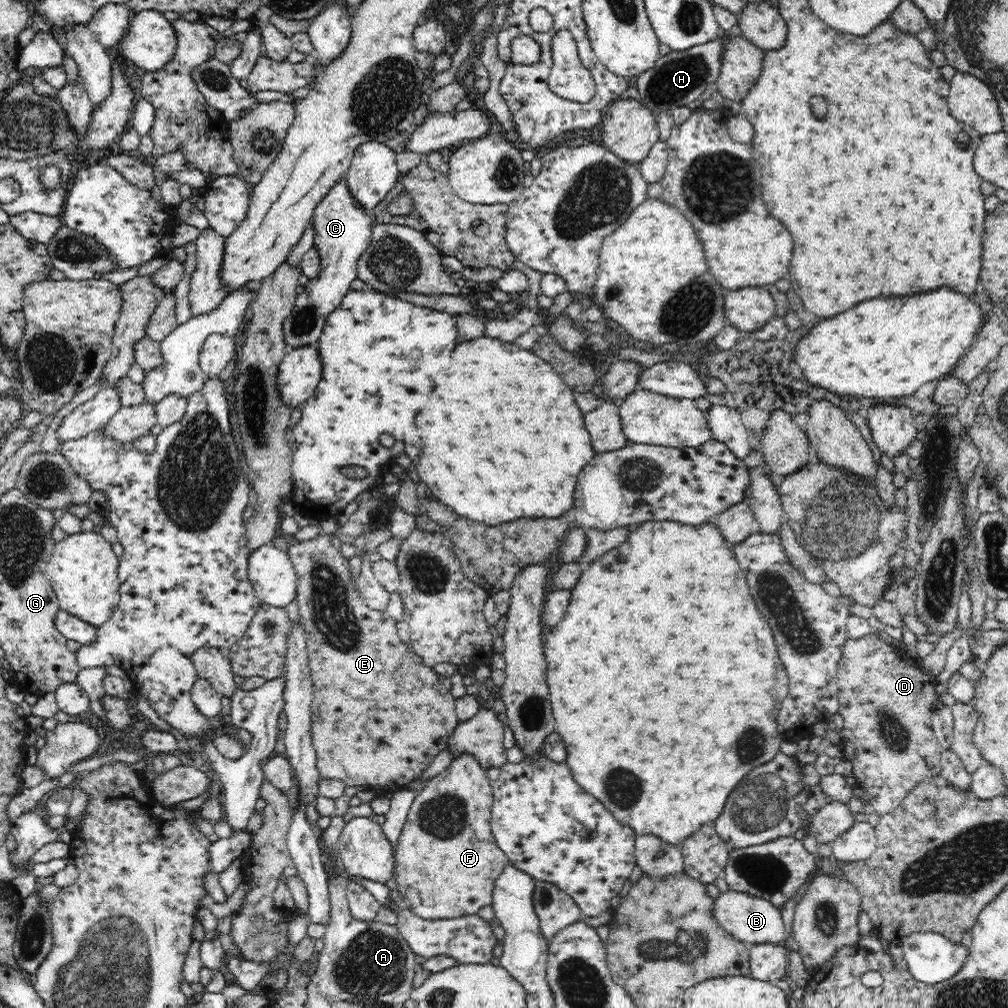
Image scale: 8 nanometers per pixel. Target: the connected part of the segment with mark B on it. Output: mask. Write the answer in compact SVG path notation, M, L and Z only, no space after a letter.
M727 888L714 900L714 915L726 932L749 946L760 943L778 945L779 942L790 941L790 934L786 931L780 910L768 899Z

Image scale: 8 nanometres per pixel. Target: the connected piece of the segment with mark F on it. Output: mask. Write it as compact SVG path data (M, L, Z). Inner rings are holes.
M470 752L456 755L443 774L424 783L410 807L398 842L393 846L396 860L394 879L398 883L402 908L424 920L440 920L477 915L480 909L492 906L496 879L508 863L491 831L492 803L493 789L487 770Z

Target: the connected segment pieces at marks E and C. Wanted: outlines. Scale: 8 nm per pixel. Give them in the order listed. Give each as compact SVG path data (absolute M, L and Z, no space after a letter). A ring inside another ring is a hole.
M320 531L314 538L293 544L288 554L295 568L297 576L297 601L299 618L306 629L306 644L309 658L309 669L311 670L311 681L313 686L314 701L311 707L311 740L316 754L316 765L321 779L337 779L344 782L348 787L369 787L377 791L384 788L406 787L420 774L431 766L434 757L449 746L449 739L459 725L455 712L456 697L444 687L440 675L431 666L426 666L420 657L415 656L408 645L398 635L397 621L390 617L386 611L374 610L366 606L360 596L356 580L352 579L350 562L346 556L340 553L340 548L332 542L331 533Z
M345 178L338 179L316 205L309 226L314 233L313 248L320 255L320 272L309 279L304 293L297 296L293 310L284 320L284 340L288 348L318 343L328 316L342 305L344 296L350 293L350 286L357 278L359 259L370 247L376 224L371 213L358 203Z

